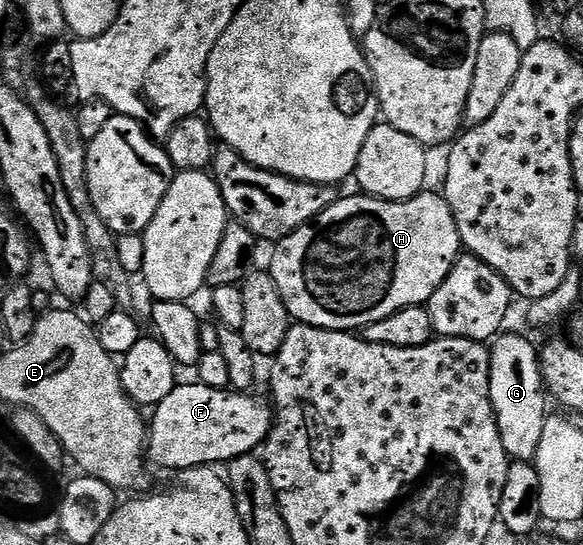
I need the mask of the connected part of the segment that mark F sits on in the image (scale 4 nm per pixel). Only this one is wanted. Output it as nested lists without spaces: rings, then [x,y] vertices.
[[[191,380],[187,386],[175,385],[160,405],[153,407],[154,419],[148,422],[148,458],[166,470],[197,471],[199,466],[217,467],[217,462],[228,464],[245,454],[254,454],[255,451],[269,438],[274,429],[275,411],[271,403],[257,398],[254,392],[239,392],[233,388],[217,390],[203,386],[197,380]]]

